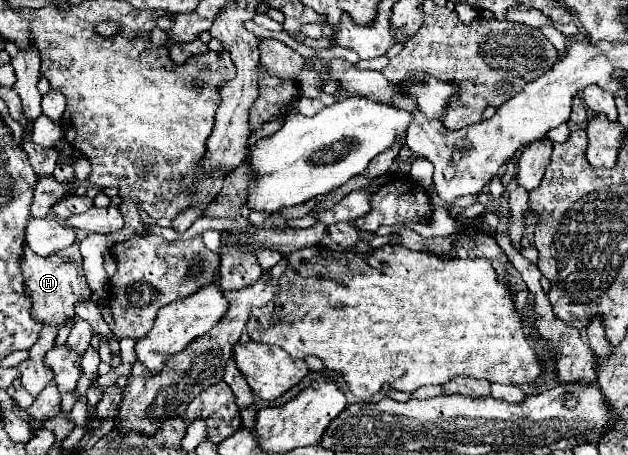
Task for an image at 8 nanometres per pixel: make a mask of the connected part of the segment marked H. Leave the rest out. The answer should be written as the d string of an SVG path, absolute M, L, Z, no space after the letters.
M73 243L57 253L51 253L47 257L39 257L33 251L25 249L25 259L21 259L21 269L25 277L25 293L31 297L33 303L33 319L39 323L51 323L57 327L63 327L67 319L75 315L75 303L85 301L85 297L91 297L91 289L85 279L83 271L83 257L79 251L79 245Z

